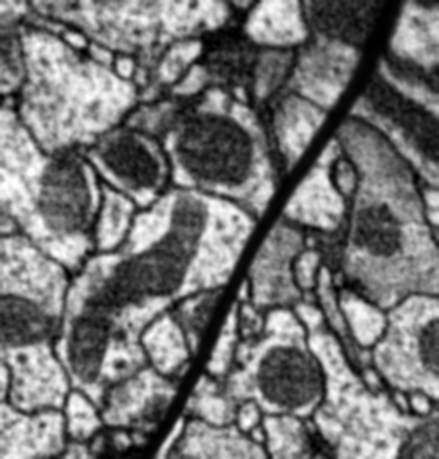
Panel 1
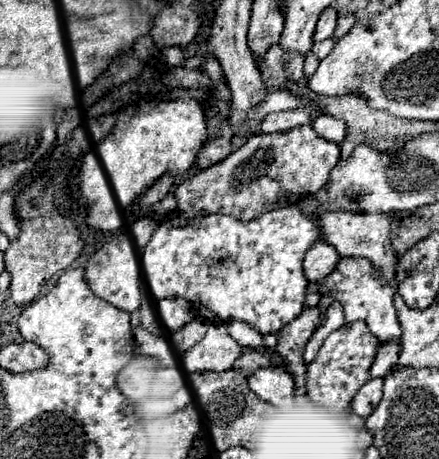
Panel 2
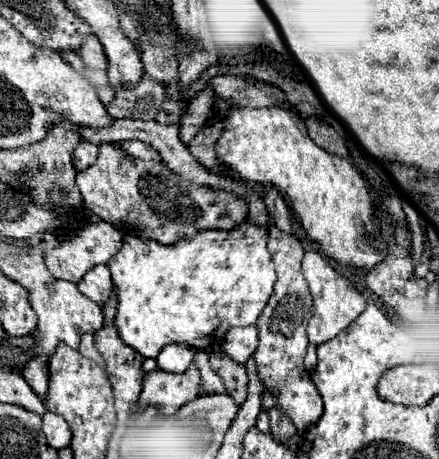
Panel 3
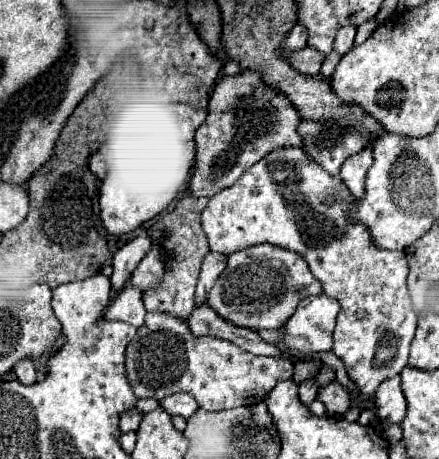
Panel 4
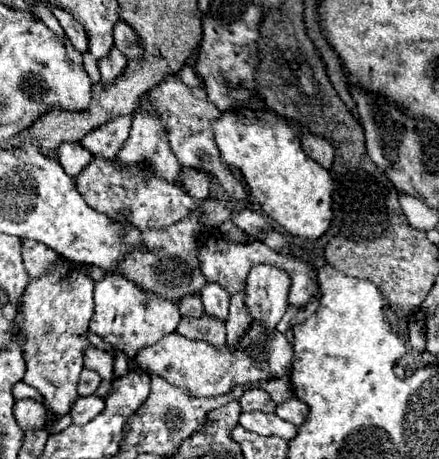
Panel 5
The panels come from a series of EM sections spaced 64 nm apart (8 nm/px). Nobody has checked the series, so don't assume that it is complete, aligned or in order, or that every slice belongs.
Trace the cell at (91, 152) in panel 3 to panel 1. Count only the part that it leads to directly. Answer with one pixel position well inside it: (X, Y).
(113, 223)

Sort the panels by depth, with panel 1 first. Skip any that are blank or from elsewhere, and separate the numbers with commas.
1, 4, 5, 2, 3

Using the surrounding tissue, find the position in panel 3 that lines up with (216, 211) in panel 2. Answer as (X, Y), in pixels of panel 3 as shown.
(199, 233)

